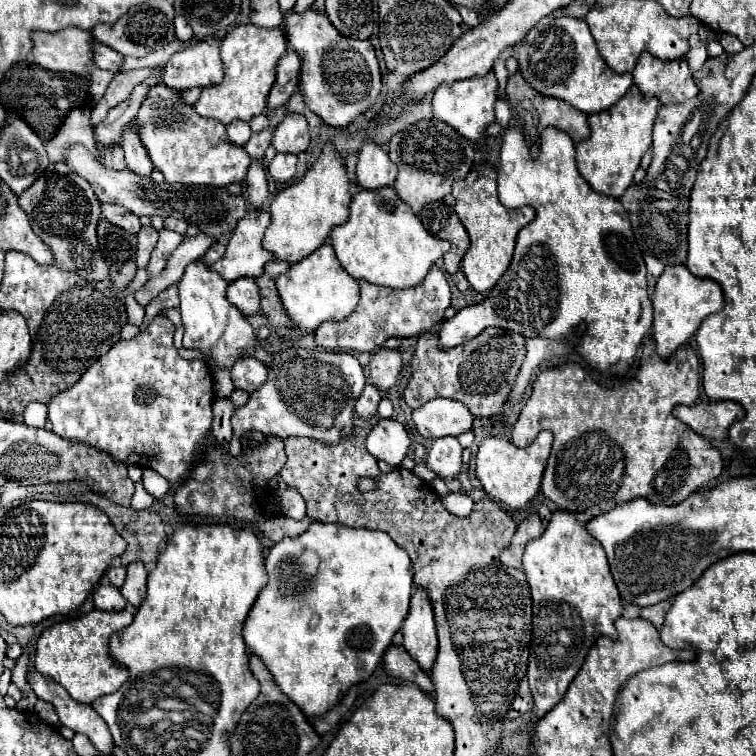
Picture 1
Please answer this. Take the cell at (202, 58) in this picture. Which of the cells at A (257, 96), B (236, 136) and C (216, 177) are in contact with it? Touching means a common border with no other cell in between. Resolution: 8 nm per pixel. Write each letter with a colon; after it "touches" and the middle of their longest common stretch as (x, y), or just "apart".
A: touches (222, 67)
B: apart
C: touches (170, 86)

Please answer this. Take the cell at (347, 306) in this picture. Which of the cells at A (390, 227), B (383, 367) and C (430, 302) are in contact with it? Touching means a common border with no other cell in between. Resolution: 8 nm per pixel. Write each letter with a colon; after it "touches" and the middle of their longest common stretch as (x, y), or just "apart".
A: touches (340, 262)
B: apart
C: touches (347, 315)

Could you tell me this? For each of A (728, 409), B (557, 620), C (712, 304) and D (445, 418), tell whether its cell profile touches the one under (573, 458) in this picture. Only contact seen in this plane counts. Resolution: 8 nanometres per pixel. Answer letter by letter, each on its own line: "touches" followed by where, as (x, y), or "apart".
A: touches (686, 423)
B: touches (565, 510)
C: touches (656, 350)
D: apart

